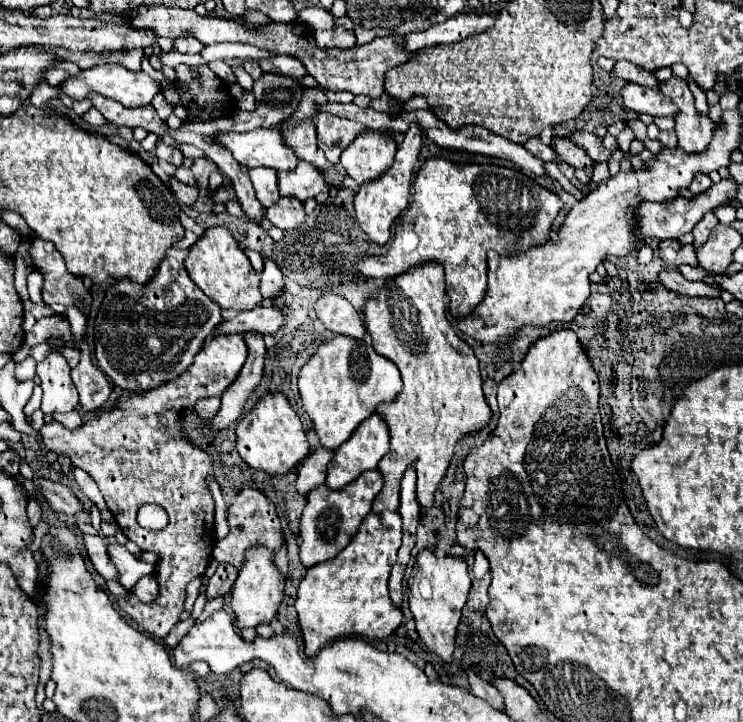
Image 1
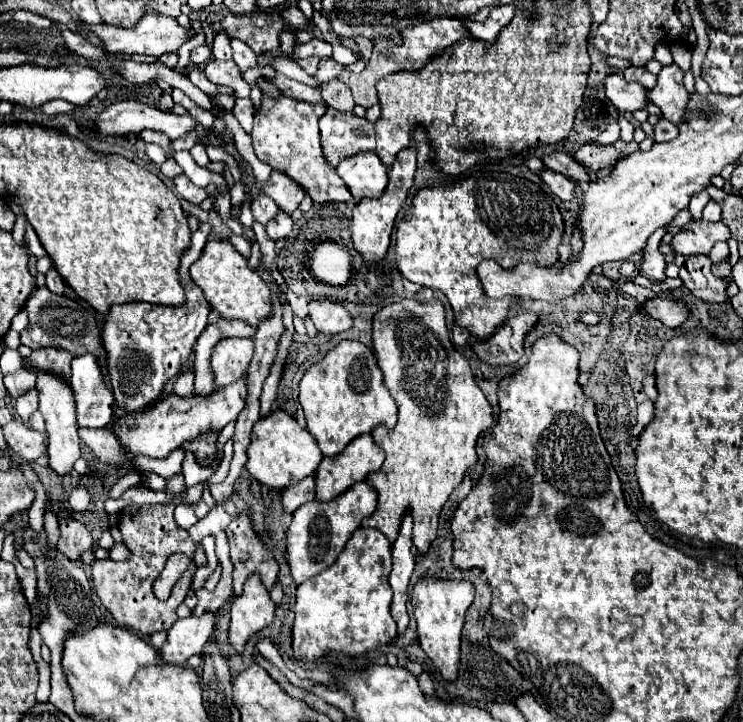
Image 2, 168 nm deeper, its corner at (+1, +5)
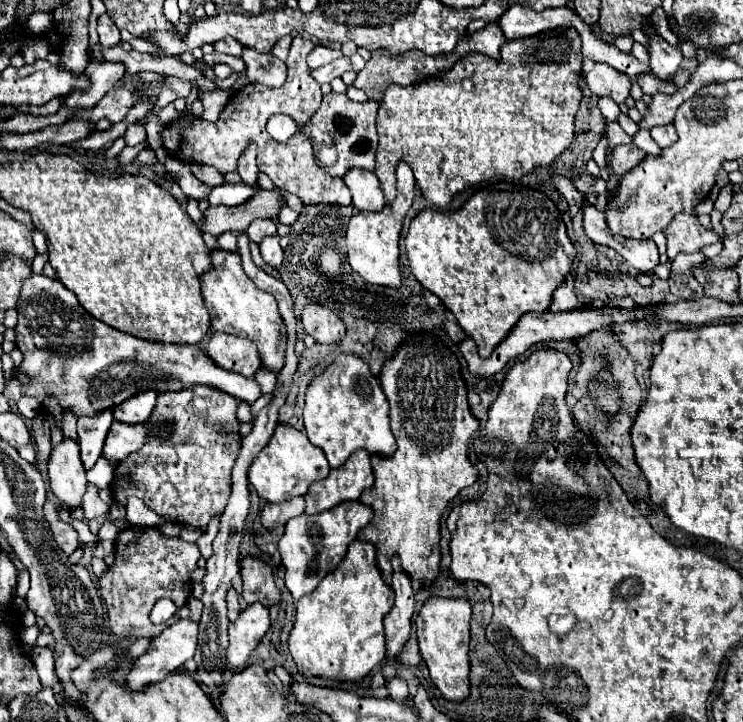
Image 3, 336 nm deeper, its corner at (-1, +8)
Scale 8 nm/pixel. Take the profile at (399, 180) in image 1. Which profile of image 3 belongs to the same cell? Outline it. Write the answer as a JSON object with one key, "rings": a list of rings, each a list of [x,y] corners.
{"rings":[[[401,162],[397,166],[397,198],[391,206],[385,206],[381,212],[357,212],[349,220],[347,226],[347,262],[351,268],[369,284],[399,288],[401,286],[401,270],[399,270],[399,234],[403,228],[403,218],[411,208],[415,196],[415,178],[413,170]]]}

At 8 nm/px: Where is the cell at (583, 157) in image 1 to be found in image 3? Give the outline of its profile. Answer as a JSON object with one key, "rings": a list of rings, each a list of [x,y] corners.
{"rings":[[[623,144],[623,146],[617,146],[609,156],[607,156],[607,162],[611,164],[613,172],[623,176],[627,174],[629,170],[633,170],[637,164],[643,162],[647,154],[643,150],[639,150],[635,144]]]}

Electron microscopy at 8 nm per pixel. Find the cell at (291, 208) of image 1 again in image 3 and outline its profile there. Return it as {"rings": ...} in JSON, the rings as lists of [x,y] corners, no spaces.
{"rings":[[[279,234],[265,238],[263,244],[259,246],[259,252],[261,252],[261,258],[265,260],[267,266],[279,270],[279,266],[281,266],[281,262],[283,262],[283,250],[281,250],[281,246],[279,246]]]}

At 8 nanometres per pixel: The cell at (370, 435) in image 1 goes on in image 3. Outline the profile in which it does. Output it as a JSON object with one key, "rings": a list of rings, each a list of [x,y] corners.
{"rings":[[[357,450],[337,470],[331,470],[325,480],[311,484],[305,494],[305,514],[319,514],[349,500],[359,500],[361,492],[371,488],[373,472],[369,454]]]}

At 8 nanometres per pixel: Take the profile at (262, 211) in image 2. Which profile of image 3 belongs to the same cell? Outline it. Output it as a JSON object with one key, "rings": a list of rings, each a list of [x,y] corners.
{"rings":[[[259,218],[259,220],[255,220],[249,228],[247,228],[247,236],[249,236],[249,240],[251,242],[255,242],[255,244],[261,244],[261,240],[265,238],[265,236],[271,236],[271,234],[275,234],[277,230],[275,230],[275,224],[271,222],[271,220],[263,220],[263,218]]]}

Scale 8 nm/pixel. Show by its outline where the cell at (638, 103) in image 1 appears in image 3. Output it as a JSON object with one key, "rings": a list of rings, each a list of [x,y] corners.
{"rings":[[[591,64],[587,70],[583,70],[583,78],[595,96],[613,98],[617,104],[625,102],[631,90],[629,78],[621,72],[615,72],[615,68],[609,64]]]}

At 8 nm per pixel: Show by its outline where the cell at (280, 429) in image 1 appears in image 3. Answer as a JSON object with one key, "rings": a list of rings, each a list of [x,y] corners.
{"rings":[[[279,424],[275,428],[275,434],[271,436],[269,444],[263,448],[263,452],[257,456],[257,460],[249,468],[249,484],[253,490],[259,494],[261,500],[269,504],[281,504],[287,502],[295,496],[307,494],[307,488],[317,482],[327,478],[329,474],[329,464],[327,458],[323,456],[323,450],[317,446],[311,446],[307,436],[293,426]]]}

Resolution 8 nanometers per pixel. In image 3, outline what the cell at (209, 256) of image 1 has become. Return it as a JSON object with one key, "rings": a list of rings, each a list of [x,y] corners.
{"rings":[[[213,250],[211,258],[213,258],[213,270],[201,276],[203,300],[211,316],[211,326],[215,330],[255,342],[263,368],[271,372],[281,372],[281,368],[285,366],[287,334],[283,318],[277,308],[277,300],[249,280],[249,276],[241,268],[241,258],[235,252]]]}

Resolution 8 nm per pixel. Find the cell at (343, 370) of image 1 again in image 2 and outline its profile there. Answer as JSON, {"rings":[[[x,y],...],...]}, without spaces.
{"rings":[[[355,339],[339,341],[333,349],[327,351],[321,361],[307,369],[299,383],[299,403],[307,419],[307,431],[313,435],[319,449],[327,457],[341,453],[351,439],[361,433],[371,433],[379,423],[387,425],[389,429],[397,423],[397,401],[389,395],[389,389],[385,387],[385,377],[381,375],[381,369],[377,365],[375,351]]]}

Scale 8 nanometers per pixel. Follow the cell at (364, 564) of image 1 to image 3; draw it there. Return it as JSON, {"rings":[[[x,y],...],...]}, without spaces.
{"rings":[[[355,540],[339,568],[327,574],[319,586],[303,596],[297,602],[295,626],[289,634],[289,650],[297,664],[299,674],[317,676],[325,680],[339,682],[359,682],[363,680],[383,658],[385,658],[385,634],[383,634],[383,618],[391,610],[393,604],[393,588],[381,580],[381,572],[375,562],[375,546]]]}

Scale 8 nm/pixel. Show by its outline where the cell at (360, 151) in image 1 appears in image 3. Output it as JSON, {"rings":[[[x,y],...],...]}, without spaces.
{"rings":[[[351,170],[347,176],[343,176],[347,188],[351,190],[353,202],[351,206],[357,212],[379,212],[383,204],[383,192],[379,186],[379,180],[375,172],[365,172],[365,170]]]}

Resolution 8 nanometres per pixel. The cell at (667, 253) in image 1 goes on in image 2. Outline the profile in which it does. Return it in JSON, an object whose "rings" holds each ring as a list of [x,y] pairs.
{"rings":[[[675,253],[675,265],[679,267],[679,277],[683,279],[683,285],[699,299],[705,301],[727,301],[725,289],[727,285],[721,283],[711,273],[711,259],[701,255],[701,257],[689,257],[685,259],[683,255]]]}

